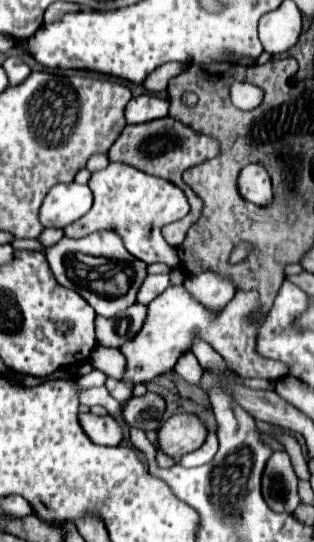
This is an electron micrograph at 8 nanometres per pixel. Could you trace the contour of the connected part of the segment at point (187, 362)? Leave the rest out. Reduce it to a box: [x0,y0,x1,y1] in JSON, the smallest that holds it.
[175,353,203,387]

